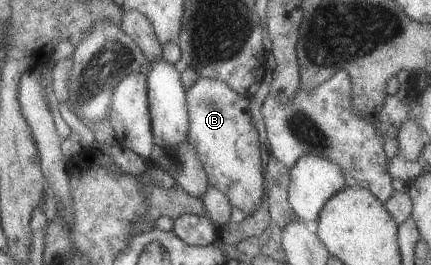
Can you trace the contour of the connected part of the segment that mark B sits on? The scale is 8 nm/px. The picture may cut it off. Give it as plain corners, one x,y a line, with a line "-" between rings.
201,78
185,90
189,117
187,142
206,173
209,187
219,189
243,215
251,215
264,200
264,179
259,161
259,141
248,98
237,95
218,79

